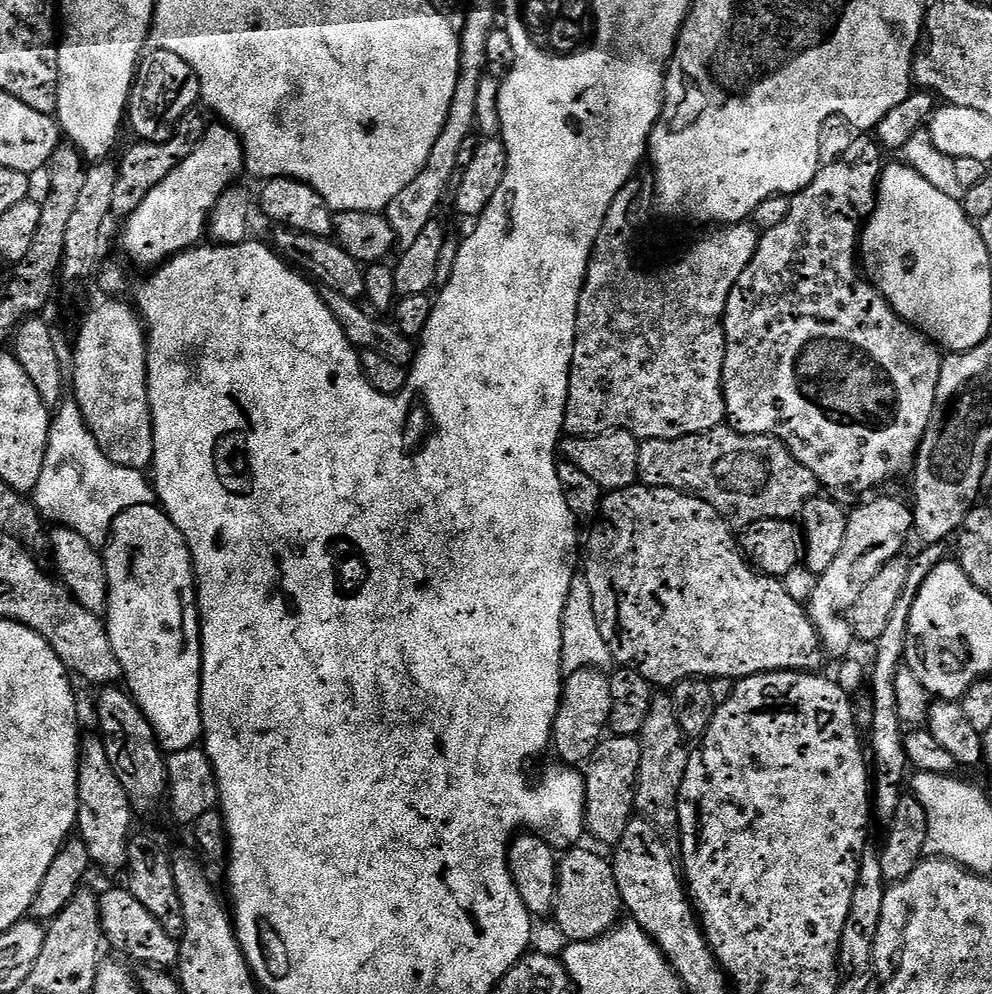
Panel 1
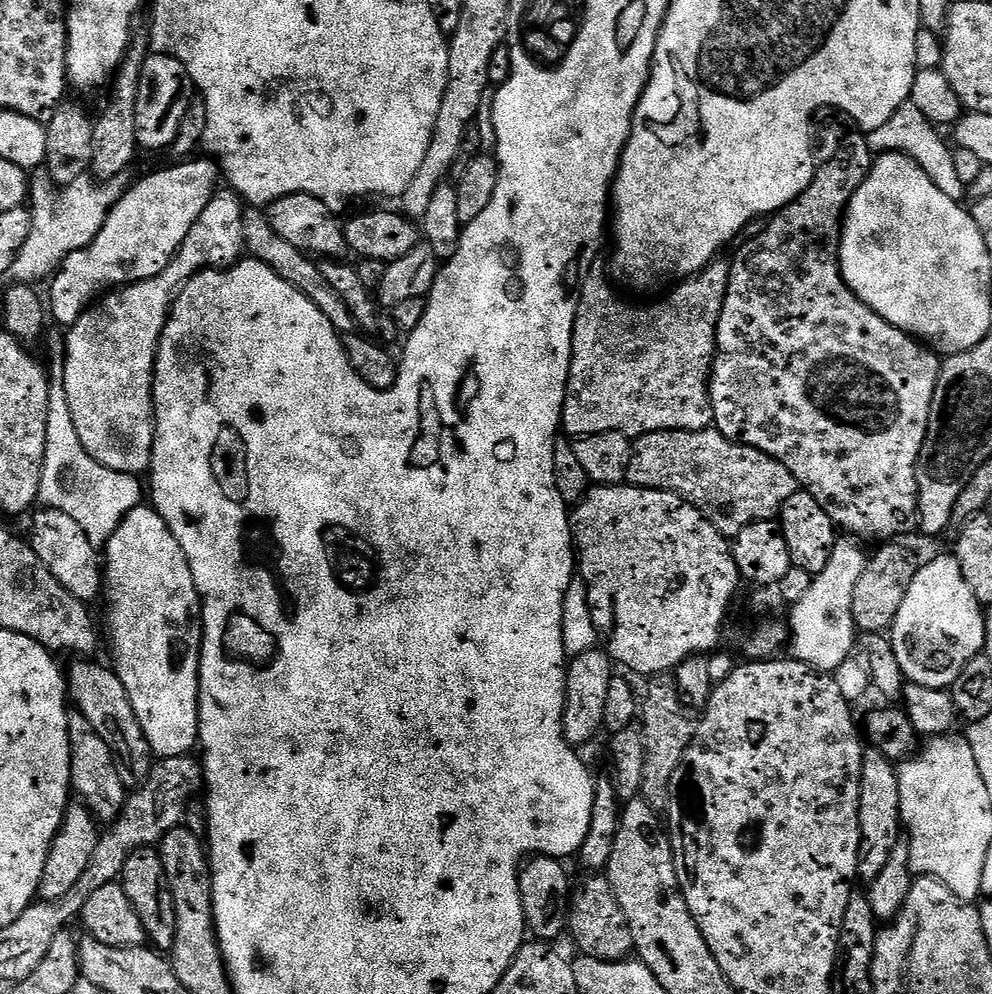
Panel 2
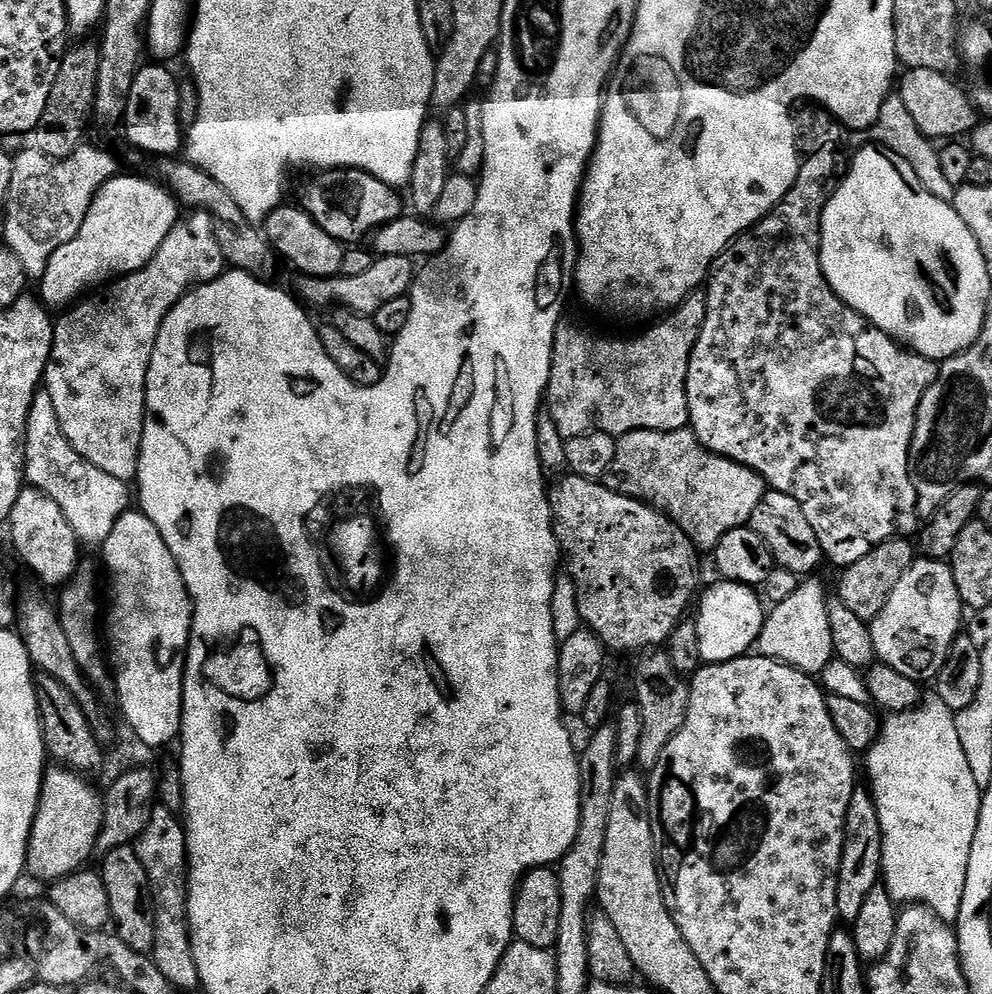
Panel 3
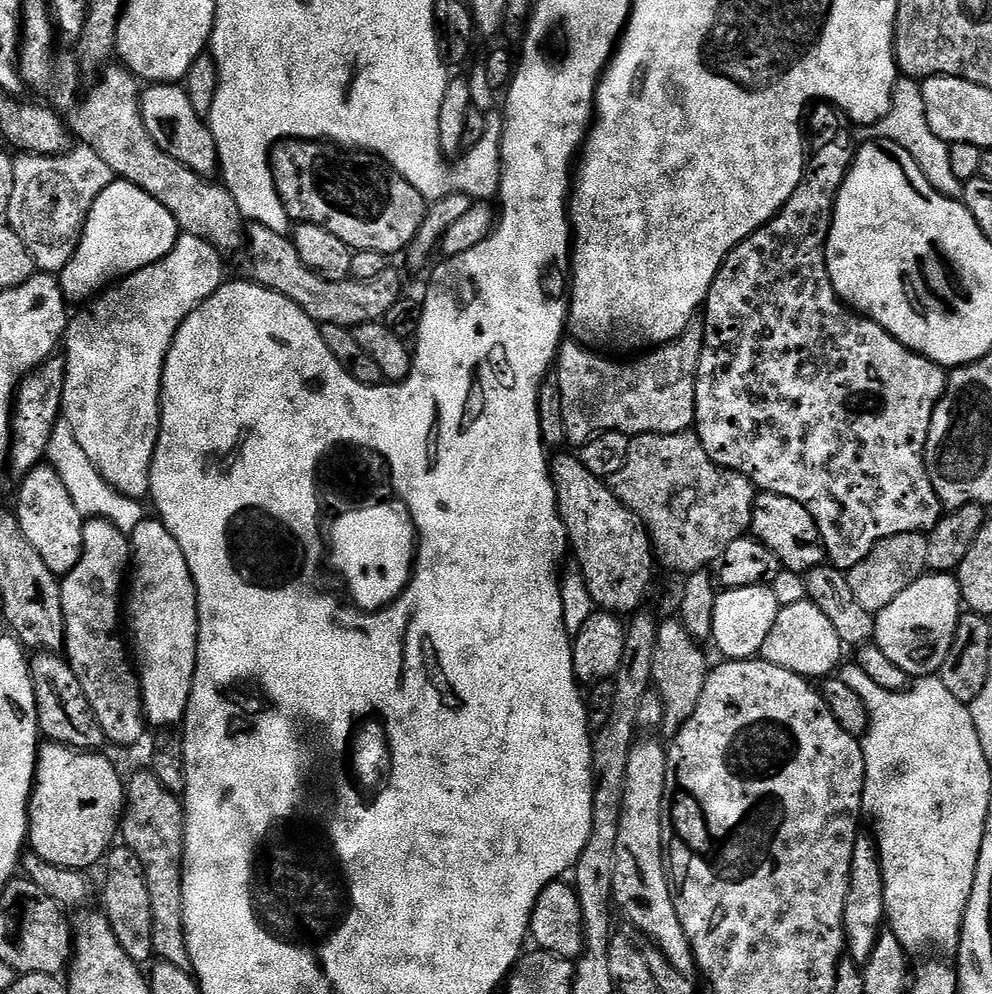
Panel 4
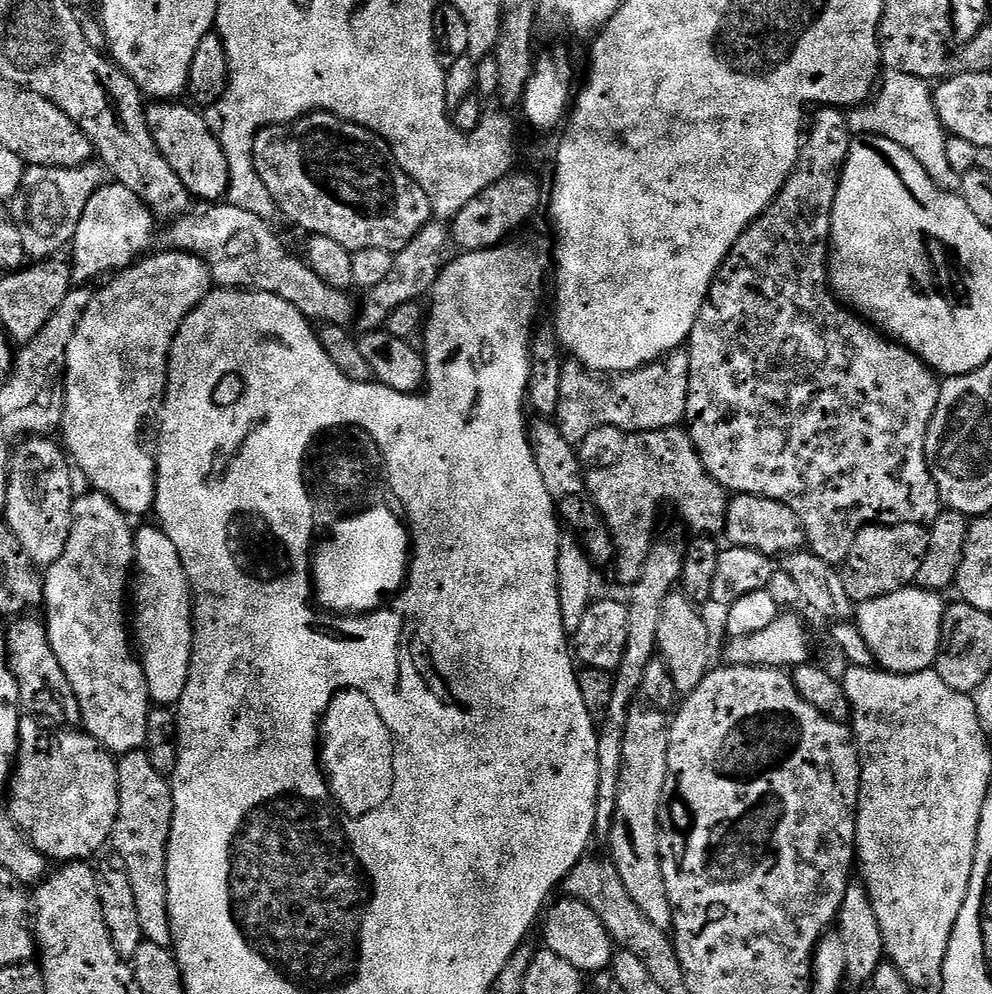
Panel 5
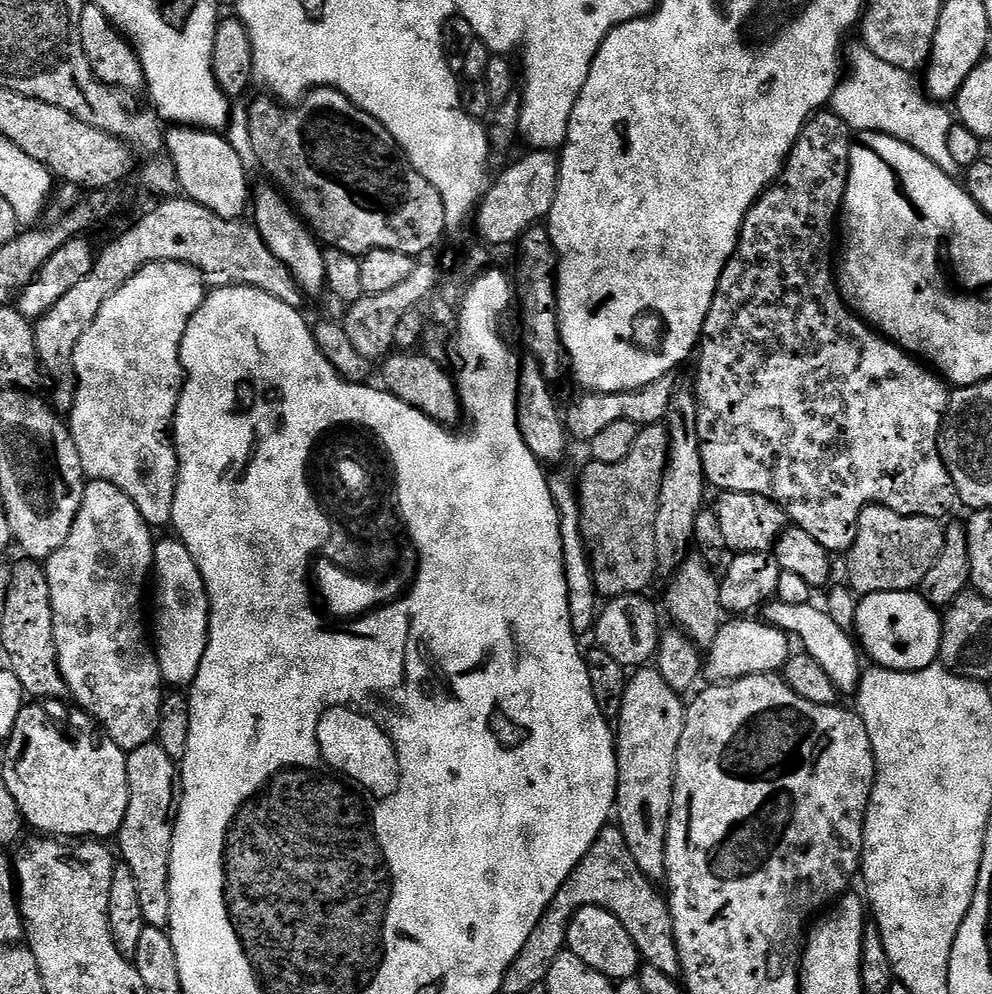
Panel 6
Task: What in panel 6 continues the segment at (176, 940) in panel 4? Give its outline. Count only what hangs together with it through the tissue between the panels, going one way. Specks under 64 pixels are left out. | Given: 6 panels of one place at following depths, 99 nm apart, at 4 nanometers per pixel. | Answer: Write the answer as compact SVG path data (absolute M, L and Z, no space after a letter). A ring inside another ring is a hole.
M158 742L143 744L127 753L128 805L118 833L119 859L134 874L142 918L149 928L167 929L170 918L170 850L174 797L178 792L178 764Z

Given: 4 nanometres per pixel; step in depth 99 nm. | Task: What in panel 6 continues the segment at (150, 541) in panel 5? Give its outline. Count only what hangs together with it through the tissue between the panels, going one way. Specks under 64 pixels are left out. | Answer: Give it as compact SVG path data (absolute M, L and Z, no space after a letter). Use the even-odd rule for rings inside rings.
M179 538L172 540L157 539L154 544L154 558L152 559L152 576L156 580L156 605L150 612L150 636L154 641L154 651L158 670L165 685L176 690L187 689L196 680L198 666L202 662L202 654L206 652L208 641L208 589L204 586L204 579L186 546Z

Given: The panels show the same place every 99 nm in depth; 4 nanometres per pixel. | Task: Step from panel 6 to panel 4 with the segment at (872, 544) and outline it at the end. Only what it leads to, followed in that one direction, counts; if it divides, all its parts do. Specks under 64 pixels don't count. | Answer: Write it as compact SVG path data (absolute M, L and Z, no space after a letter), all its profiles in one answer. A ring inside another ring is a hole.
M907 532L881 540L868 552L868 557L847 569L846 575L853 598L863 610L875 614L881 612L906 586L910 586L926 572L928 537L924 532Z

